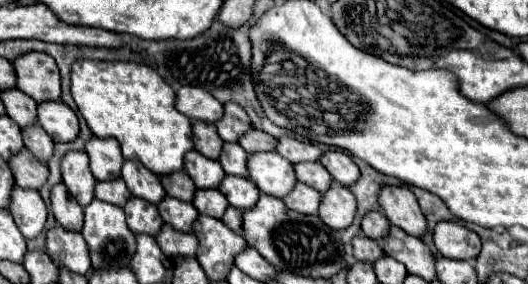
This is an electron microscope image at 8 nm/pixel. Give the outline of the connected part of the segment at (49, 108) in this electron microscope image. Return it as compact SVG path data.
M45 101L37 105L37 123L53 141L69 143L79 135L77 115L63 101Z

